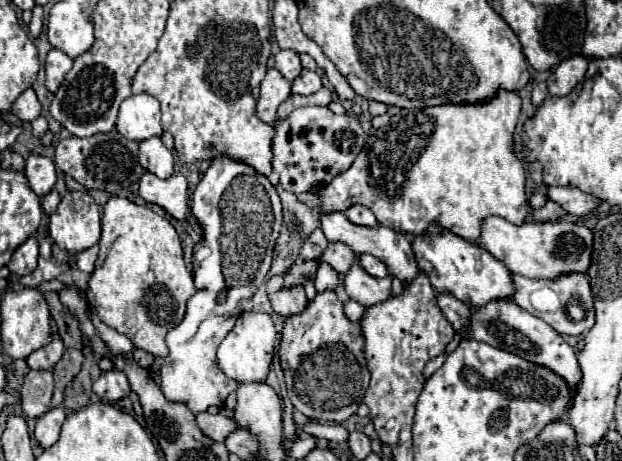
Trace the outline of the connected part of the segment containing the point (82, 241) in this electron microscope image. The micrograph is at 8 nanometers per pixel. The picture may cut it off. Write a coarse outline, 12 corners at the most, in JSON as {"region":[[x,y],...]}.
{"region":[[68,192],[48,232],[68,252],[100,240],[88,192]]}

